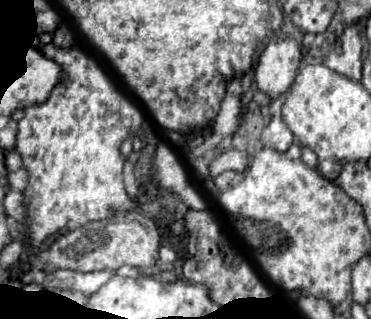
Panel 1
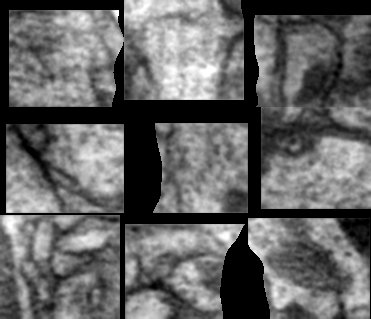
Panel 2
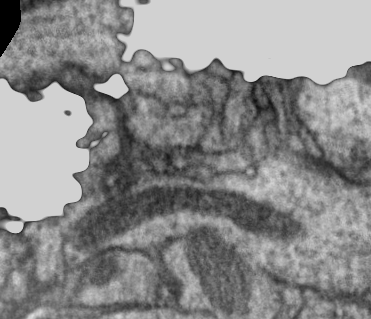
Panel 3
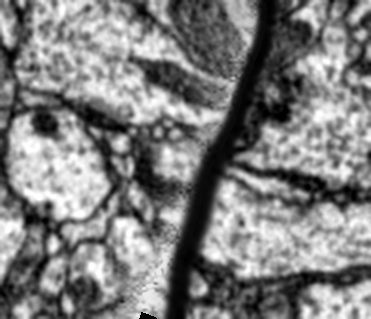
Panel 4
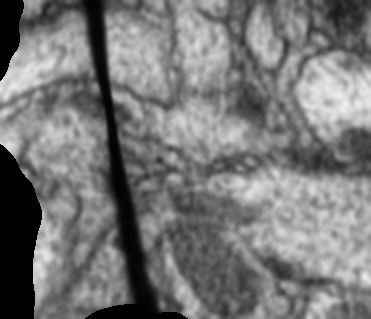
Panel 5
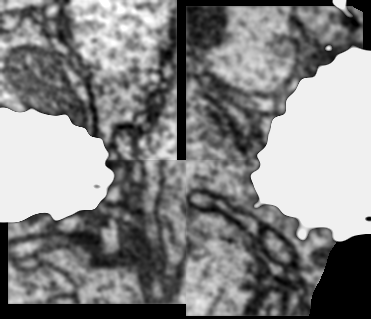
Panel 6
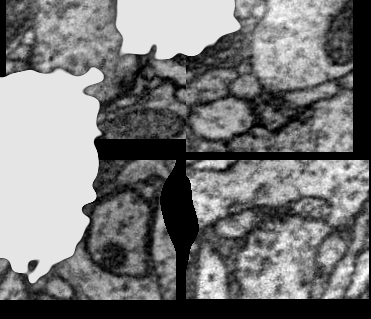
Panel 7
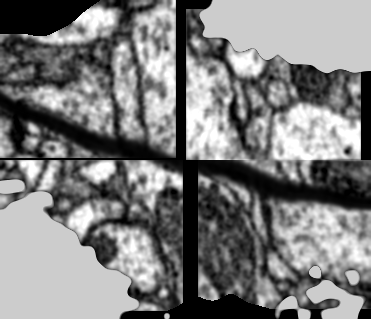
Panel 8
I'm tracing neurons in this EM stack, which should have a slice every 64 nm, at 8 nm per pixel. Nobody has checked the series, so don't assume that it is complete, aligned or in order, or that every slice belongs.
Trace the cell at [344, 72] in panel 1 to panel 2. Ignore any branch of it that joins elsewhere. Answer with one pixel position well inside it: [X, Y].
[177, 242]

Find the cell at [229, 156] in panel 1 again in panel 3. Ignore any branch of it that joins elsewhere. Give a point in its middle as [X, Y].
[229, 162]

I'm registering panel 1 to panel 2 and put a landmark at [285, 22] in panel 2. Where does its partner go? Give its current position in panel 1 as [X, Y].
[161, 266]

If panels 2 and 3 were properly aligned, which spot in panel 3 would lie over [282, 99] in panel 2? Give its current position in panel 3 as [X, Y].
[80, 307]

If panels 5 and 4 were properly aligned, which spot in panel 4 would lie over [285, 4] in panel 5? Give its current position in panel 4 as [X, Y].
[96, 276]

